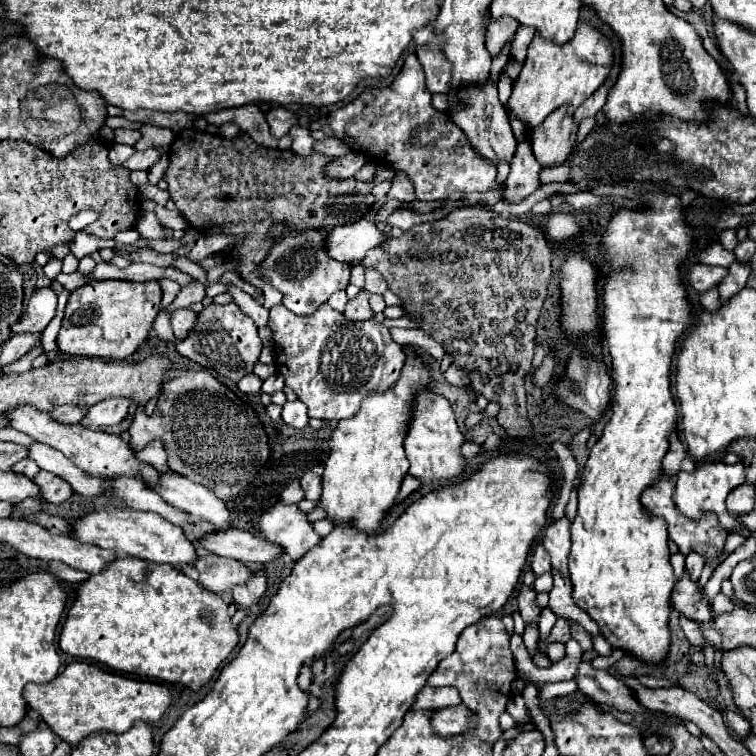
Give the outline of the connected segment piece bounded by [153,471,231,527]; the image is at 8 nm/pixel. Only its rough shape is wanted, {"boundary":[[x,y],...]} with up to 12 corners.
{"boundary":[[159,471],[163,501],[217,527],[231,525],[219,497],[175,471]]}

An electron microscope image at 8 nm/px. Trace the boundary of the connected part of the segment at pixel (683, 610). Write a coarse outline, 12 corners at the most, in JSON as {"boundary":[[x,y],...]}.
{"boundary":[[689,573],[675,583],[673,607],[687,619],[713,621],[709,601]]}

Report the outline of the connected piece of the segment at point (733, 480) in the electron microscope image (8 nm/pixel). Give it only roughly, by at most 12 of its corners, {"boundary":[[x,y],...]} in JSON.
{"boundary":[[741,463],[679,473],[675,505],[687,517],[709,509],[729,530],[743,526],[725,497],[745,481]]}

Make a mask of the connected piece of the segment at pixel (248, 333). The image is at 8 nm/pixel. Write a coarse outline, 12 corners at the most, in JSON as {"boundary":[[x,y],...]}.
{"boundary":[[235,303],[207,305],[177,353],[237,385],[261,355]]}

